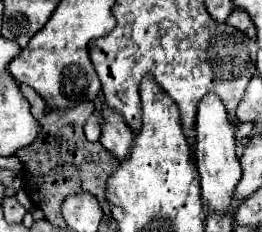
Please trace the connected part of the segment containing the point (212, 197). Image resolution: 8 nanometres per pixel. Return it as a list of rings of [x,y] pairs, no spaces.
[[[210,93],[206,95],[200,105],[198,105],[198,115],[196,115],[196,165],[198,165],[198,173],[200,173],[200,189],[202,189],[202,205],[204,205],[204,213],[212,215],[212,213],[228,213],[232,209],[232,195],[236,191],[236,183],[240,181],[242,169],[240,169],[240,161],[236,157],[236,139],[234,139],[234,127],[236,121],[232,123],[224,111],[222,101]]]

